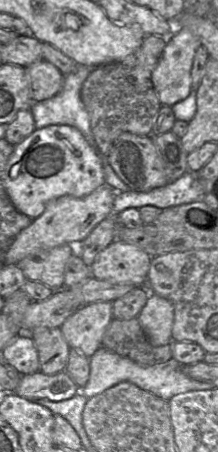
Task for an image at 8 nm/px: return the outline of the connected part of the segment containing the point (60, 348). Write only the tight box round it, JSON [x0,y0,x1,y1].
[30,328,70,375]

